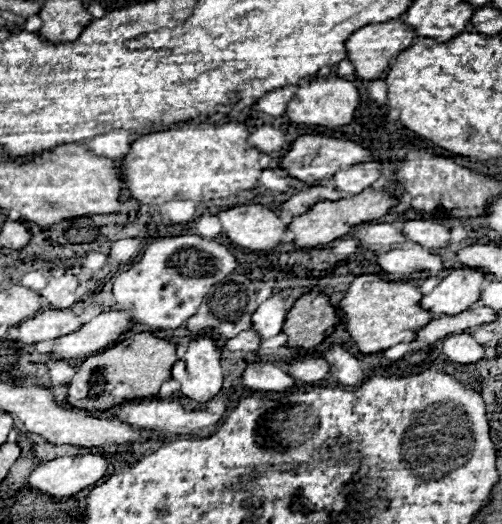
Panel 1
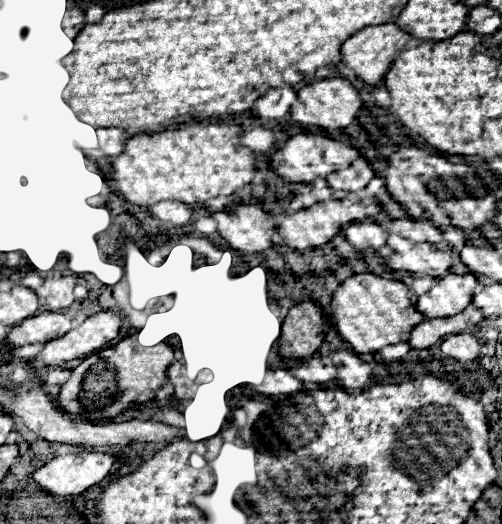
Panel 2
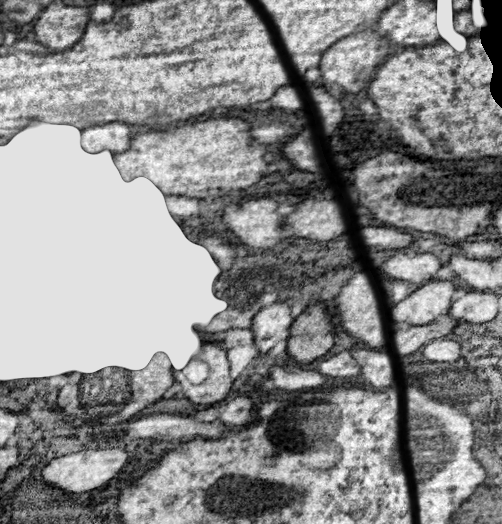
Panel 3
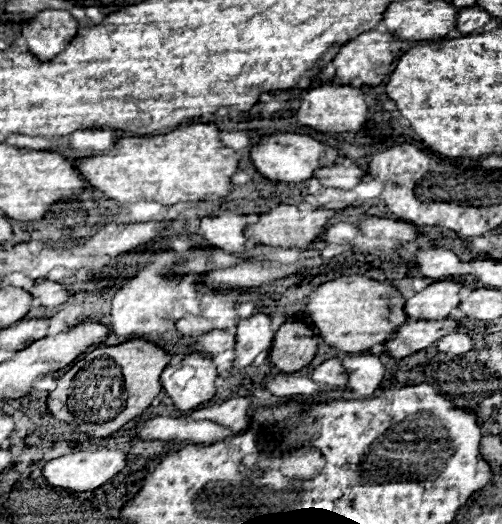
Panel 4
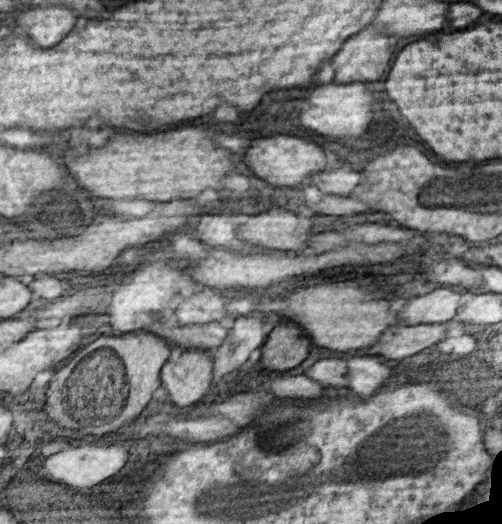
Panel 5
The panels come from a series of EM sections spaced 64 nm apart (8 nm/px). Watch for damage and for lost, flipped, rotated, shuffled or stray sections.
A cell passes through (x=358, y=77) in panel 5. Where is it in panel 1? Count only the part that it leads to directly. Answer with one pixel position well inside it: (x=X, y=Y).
(x=371, y=50)

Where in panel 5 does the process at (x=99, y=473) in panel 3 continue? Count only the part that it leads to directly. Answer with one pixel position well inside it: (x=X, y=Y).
(x=80, y=466)

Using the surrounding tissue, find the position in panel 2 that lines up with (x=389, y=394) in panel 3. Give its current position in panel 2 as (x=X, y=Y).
(x=372, y=400)

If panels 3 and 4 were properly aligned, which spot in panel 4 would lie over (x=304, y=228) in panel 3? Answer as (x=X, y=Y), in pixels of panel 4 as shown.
(x=281, y=236)

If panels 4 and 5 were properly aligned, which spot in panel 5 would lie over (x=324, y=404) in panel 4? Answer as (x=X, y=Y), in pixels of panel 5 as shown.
(x=319, y=401)

